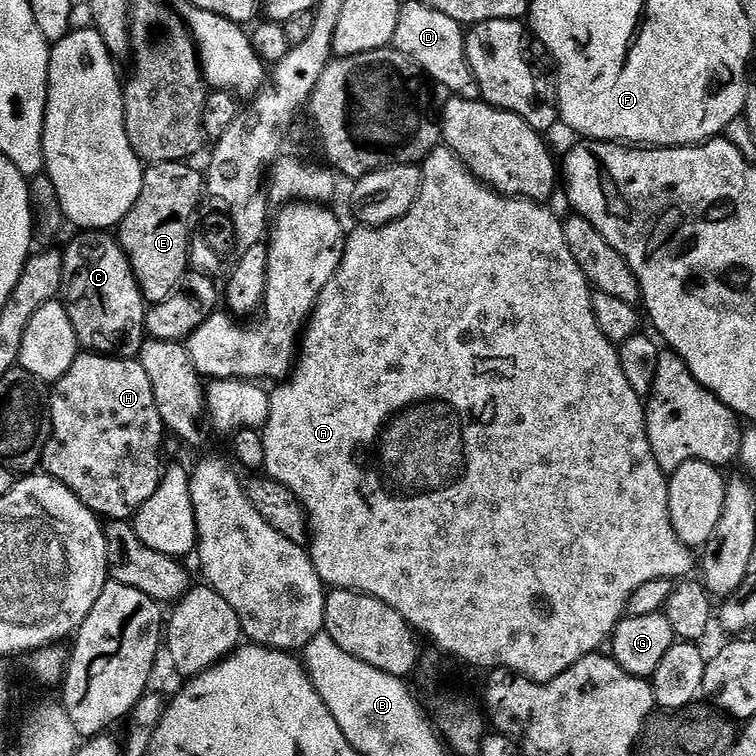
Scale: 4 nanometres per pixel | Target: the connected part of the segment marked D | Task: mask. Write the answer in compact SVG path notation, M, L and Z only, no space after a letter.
M426 2L405 3L401 7L394 48L412 60L429 81L437 80L442 87L449 88L452 94L472 94L477 91L472 67L466 58L465 41L465 25L450 18L450 14L442 14L442 10L434 10Z

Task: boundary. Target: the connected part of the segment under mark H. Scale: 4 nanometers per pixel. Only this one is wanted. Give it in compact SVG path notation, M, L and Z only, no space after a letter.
M77 355L76 361L70 366L70 370L61 380L55 381L50 392L50 407L52 410L52 437L48 439L48 445L44 451L42 468L47 475L54 477L60 484L64 484L82 503L101 518L107 518L112 522L128 522L135 517L136 512L150 498L154 496L162 479L162 467L160 468L160 447L164 444L166 429L162 422L162 414L158 414L158 402L154 402L154 386L150 386L150 377L139 362L139 359L119 360L116 356L84 356Z

